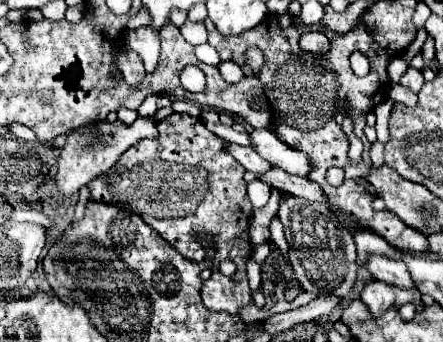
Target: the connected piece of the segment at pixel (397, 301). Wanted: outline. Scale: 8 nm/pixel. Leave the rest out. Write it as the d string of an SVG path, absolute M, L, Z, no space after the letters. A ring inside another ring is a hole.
M369 282L365 286L365 290L361 292L361 302L369 308L371 314L379 316L383 314L387 308L401 308L403 304L413 304L415 310L423 310L425 304L421 300L421 294L417 290L417 294L405 294L405 290L393 286L393 284L387 284L387 282Z

